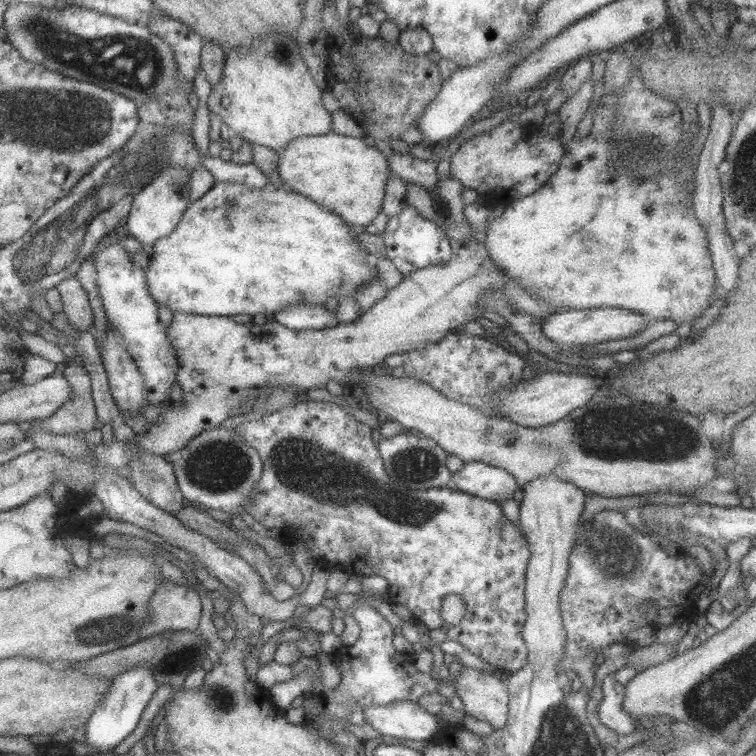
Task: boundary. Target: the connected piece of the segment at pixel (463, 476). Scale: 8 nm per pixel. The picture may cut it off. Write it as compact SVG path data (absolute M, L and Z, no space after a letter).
M482 462L463 463L459 471L453 472L450 487L497 504L511 499L518 489L510 472Z

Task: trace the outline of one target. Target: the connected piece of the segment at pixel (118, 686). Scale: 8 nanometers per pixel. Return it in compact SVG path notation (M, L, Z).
M143 666L125 670L125 672L111 677L107 694L101 698L101 702L95 706L95 710L91 712L86 721L85 743L87 746L92 746L99 753L105 753L105 751L117 746L125 736L129 736L137 726L139 716L157 686L157 682L153 680L153 674L149 670L145 670Z

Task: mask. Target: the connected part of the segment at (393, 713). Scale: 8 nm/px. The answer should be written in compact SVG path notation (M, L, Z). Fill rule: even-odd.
M399 700L387 706L371 705L362 710L364 721L367 722L378 734L387 737L390 741L405 738L405 740L427 740L441 730L444 723L437 723L435 715L423 710L416 702Z

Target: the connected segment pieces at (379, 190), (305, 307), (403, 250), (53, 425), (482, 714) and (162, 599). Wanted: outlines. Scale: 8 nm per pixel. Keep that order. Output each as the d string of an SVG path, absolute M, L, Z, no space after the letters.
M341 134L307 136L293 140L277 151L277 173L284 185L309 200L320 204L328 211L338 214L346 223L355 227L367 226L381 211L381 202L389 174L387 159L378 149L367 146L361 138L351 138Z
M293 304L283 306L273 313L275 322L291 330L322 329L338 323L335 312L329 311L325 304Z
M405 204L398 214L387 218L383 240L386 256L403 277L427 266L441 266L450 259L450 242L445 231L423 218L411 204Z
M69 359L60 367L71 386L69 399L45 419L33 419L31 426L51 434L79 434L94 427L97 420L91 396L90 378L80 360Z
M463 666L458 674L449 676L448 682L452 683L455 694L460 698L464 713L491 724L494 731L505 728L508 702L505 681L492 675L492 671L486 672Z
M164 579L149 601L150 620L139 630L141 638L166 630L196 631L201 604L195 590Z

